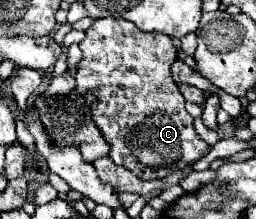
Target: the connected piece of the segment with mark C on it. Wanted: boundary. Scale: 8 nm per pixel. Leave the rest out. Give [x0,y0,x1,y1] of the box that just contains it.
[75,17,209,181]

